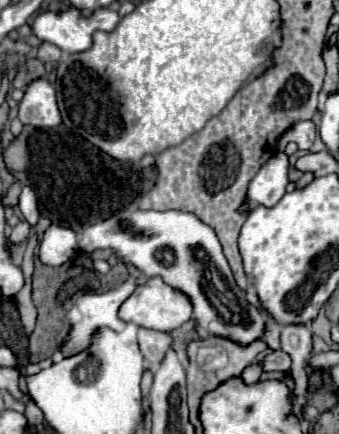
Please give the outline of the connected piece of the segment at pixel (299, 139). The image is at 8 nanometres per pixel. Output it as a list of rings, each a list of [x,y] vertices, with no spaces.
[[[300,121],[282,135],[284,143],[294,141],[294,143],[298,143],[300,149],[310,149],[314,139],[316,139],[316,125],[312,121]]]

